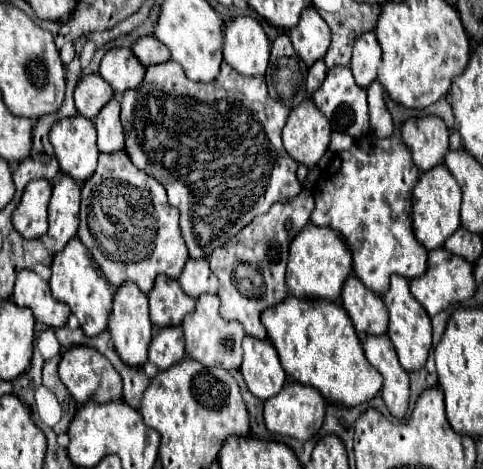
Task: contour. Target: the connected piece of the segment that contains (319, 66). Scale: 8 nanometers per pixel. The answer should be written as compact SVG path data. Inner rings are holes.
M316 61L316 63L308 69L308 77L306 77L308 97L322 85L324 77L326 77L326 65L324 65L324 61Z

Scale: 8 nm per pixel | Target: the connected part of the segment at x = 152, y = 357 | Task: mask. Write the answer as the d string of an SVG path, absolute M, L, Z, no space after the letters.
M164 327L156 329L154 339L150 343L148 361L158 365L162 371L170 369L184 357L184 333L182 327Z

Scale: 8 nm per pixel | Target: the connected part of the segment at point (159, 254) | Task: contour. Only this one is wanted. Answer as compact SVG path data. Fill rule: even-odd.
M126 151L102 153L94 177L82 185L78 237L112 287L132 281L144 293L150 293L160 273L178 279L188 259L188 249L184 249L184 239L180 237L176 207L168 205L164 187L140 171Z

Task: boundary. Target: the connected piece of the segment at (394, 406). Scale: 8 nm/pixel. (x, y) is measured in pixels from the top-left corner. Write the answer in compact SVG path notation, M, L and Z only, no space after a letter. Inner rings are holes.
M378 335L378 337L366 337L364 341L364 353L366 359L380 371L384 377L382 385L382 397L388 407L388 411L396 417L402 419L406 415L406 393L408 393L408 403L410 403L410 387L406 379L406 371L402 369L394 345L388 335Z

